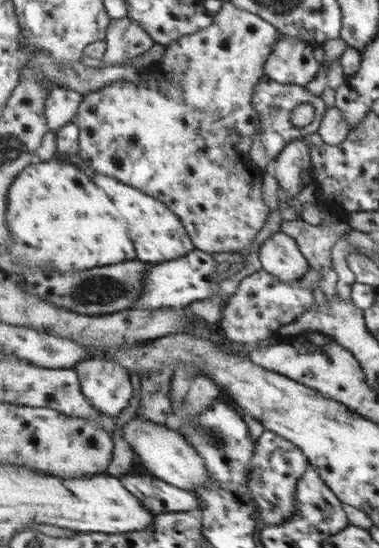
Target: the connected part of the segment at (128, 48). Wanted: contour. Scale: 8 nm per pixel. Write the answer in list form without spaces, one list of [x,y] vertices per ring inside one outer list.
[[[130,16],[111,21],[106,41],[107,51],[102,61],[108,67],[123,65],[124,62],[148,52],[157,43],[152,35]]]

